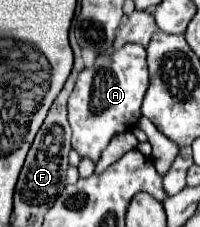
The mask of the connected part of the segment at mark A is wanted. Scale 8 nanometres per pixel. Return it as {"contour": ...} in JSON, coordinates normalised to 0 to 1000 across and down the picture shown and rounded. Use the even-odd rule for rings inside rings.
{"contour":[[[630,194],[570,238],[500,238],[460,300],[400,317],[370,405],[340,432],[360,652],[400,678],[400,696],[450,696],[460,714],[490,714],[540,626],[580,590],[630,581],[650,546],[680,546],[700,529],[700,511],[650,502],[700,502],[730,379],[740,379],[730,211],[690,194]]]}

